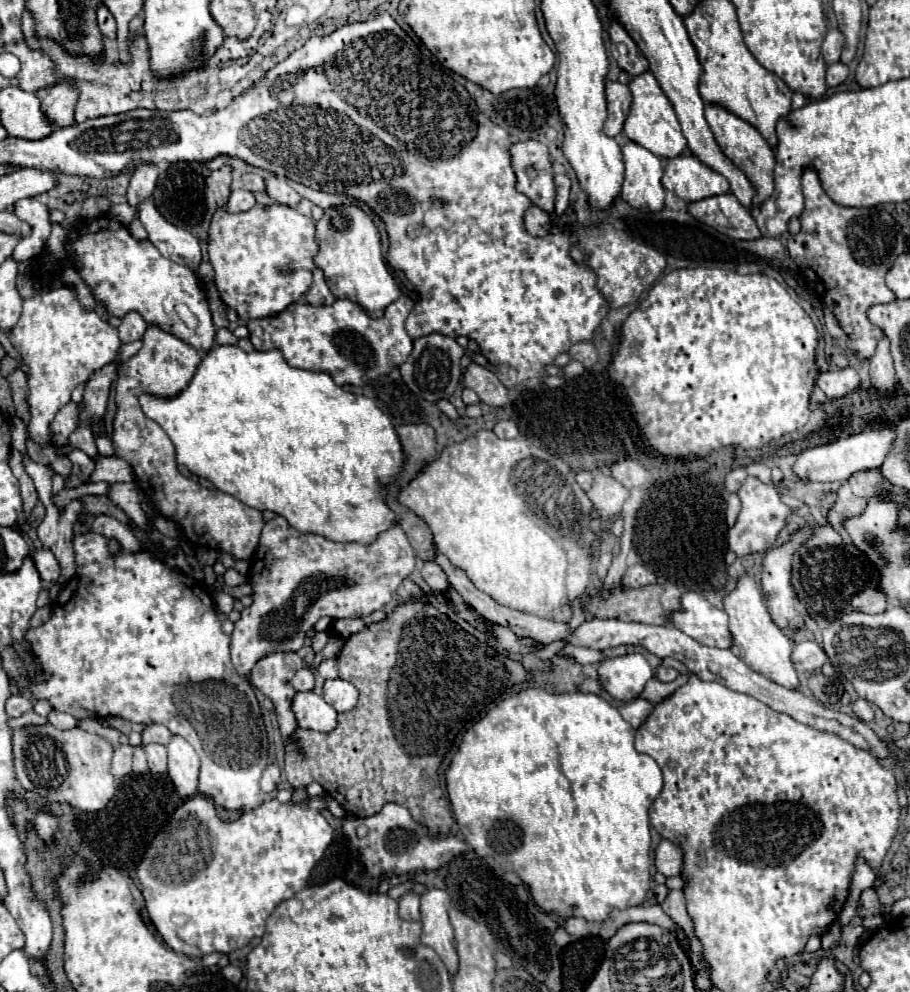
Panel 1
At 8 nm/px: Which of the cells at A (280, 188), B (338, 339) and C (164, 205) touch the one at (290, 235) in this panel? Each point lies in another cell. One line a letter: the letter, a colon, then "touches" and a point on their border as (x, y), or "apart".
A: touches (285, 204)
B: touches (273, 315)
C: touches (210, 222)

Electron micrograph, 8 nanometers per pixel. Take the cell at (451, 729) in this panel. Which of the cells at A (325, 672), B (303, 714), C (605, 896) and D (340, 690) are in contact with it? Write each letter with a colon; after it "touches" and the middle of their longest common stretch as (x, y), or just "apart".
A: touches (338, 666)
B: touches (321, 731)
C: touches (485, 711)
D: touches (357, 697)

